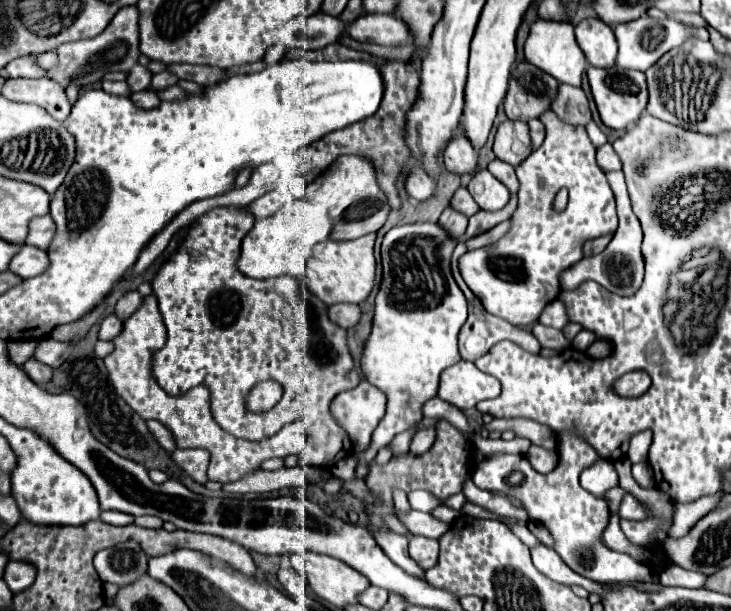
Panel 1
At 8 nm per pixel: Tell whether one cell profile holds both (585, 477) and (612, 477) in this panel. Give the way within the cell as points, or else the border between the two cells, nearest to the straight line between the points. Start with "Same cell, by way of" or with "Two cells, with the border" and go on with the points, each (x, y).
Same cell, by way of (599, 478)

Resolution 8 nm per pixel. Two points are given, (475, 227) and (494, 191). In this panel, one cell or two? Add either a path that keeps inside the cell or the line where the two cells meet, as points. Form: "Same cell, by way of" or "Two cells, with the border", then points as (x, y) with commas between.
Two cells, with the border (481, 211), (501, 210), (511, 200), (511, 195)

